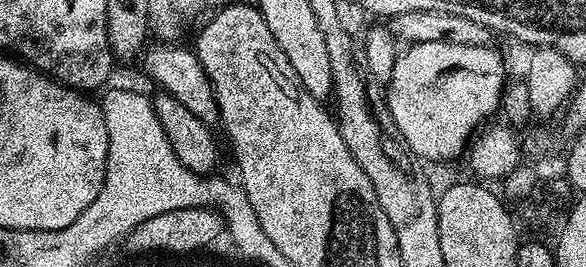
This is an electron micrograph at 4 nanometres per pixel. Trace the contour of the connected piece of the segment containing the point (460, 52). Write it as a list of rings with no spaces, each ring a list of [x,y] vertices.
[[[424,41],[399,54],[384,91],[384,107],[403,144],[419,160],[454,159],[467,150],[485,119],[499,110],[507,83],[502,55],[494,45]]]

